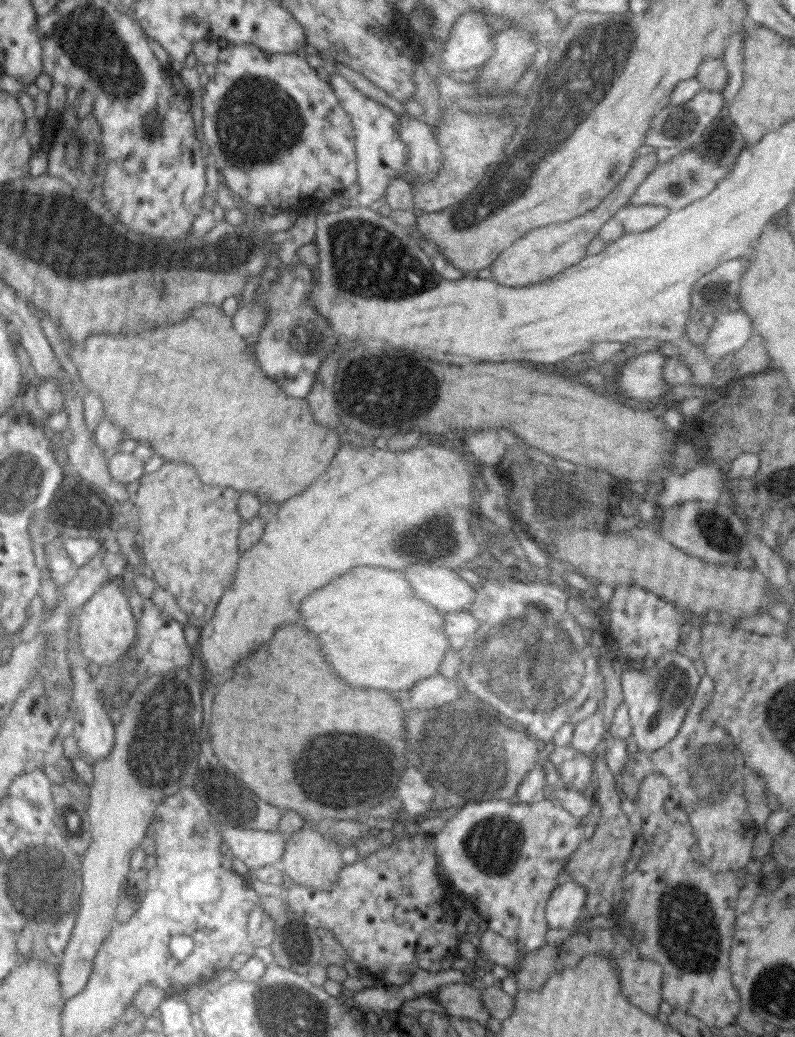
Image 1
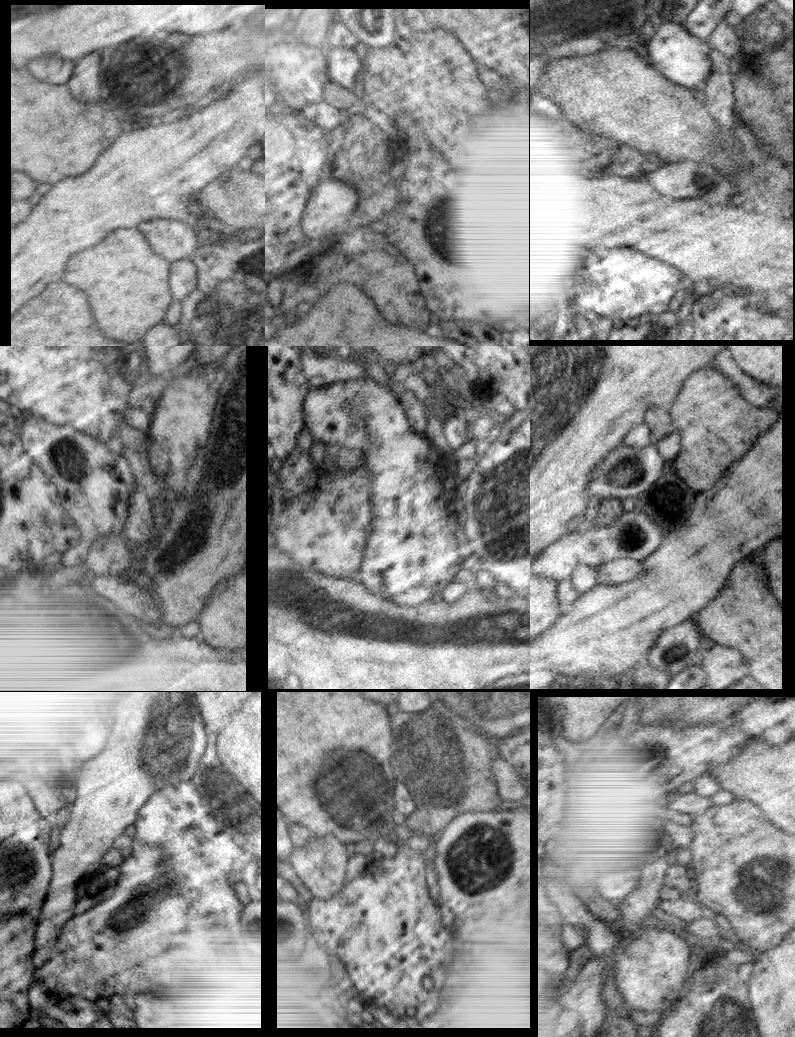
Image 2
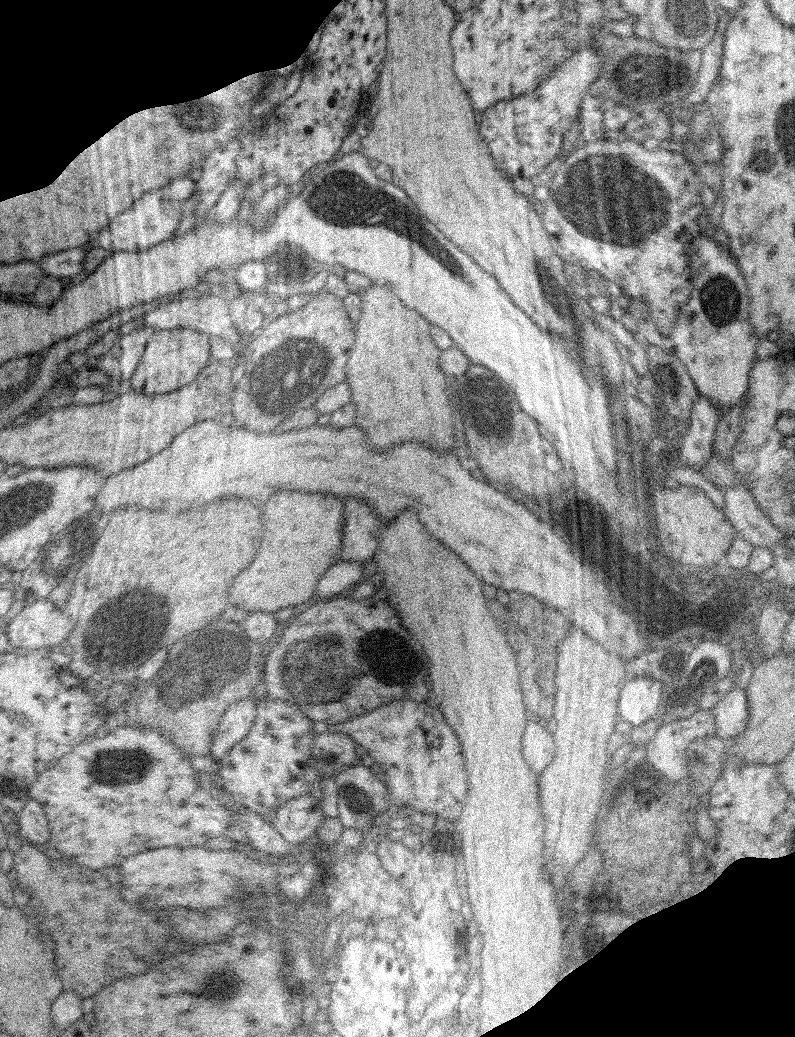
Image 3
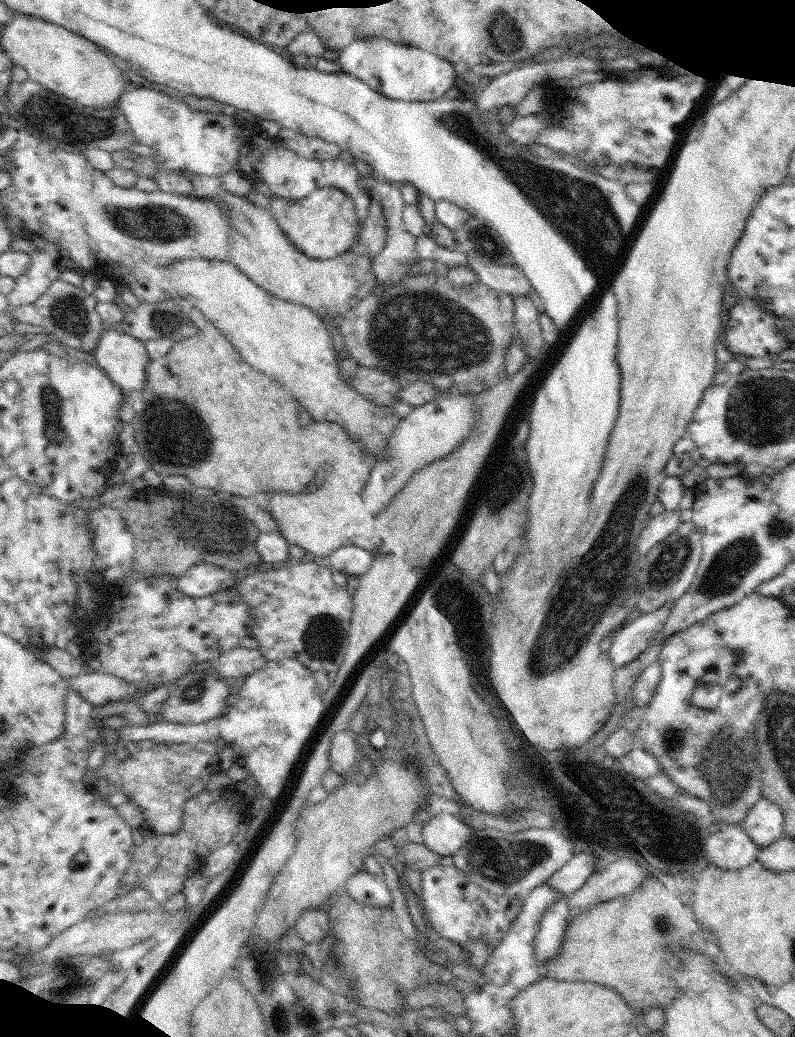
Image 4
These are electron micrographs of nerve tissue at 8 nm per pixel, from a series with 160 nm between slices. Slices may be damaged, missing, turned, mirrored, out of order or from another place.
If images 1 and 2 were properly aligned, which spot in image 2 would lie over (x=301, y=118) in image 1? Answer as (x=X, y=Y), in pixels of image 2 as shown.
(x=5, y=476)

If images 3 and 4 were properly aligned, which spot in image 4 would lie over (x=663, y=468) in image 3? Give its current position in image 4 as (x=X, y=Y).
(x=592, y=638)

